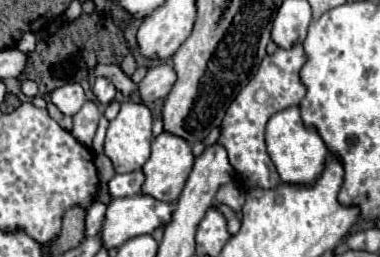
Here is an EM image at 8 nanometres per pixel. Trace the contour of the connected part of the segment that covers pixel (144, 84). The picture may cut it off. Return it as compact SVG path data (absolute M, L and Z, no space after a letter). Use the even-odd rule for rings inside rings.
M169 63L155 65L147 71L143 81L139 83L139 97L147 105L155 103L171 91L173 83L175 83L175 71L171 69L171 65Z

